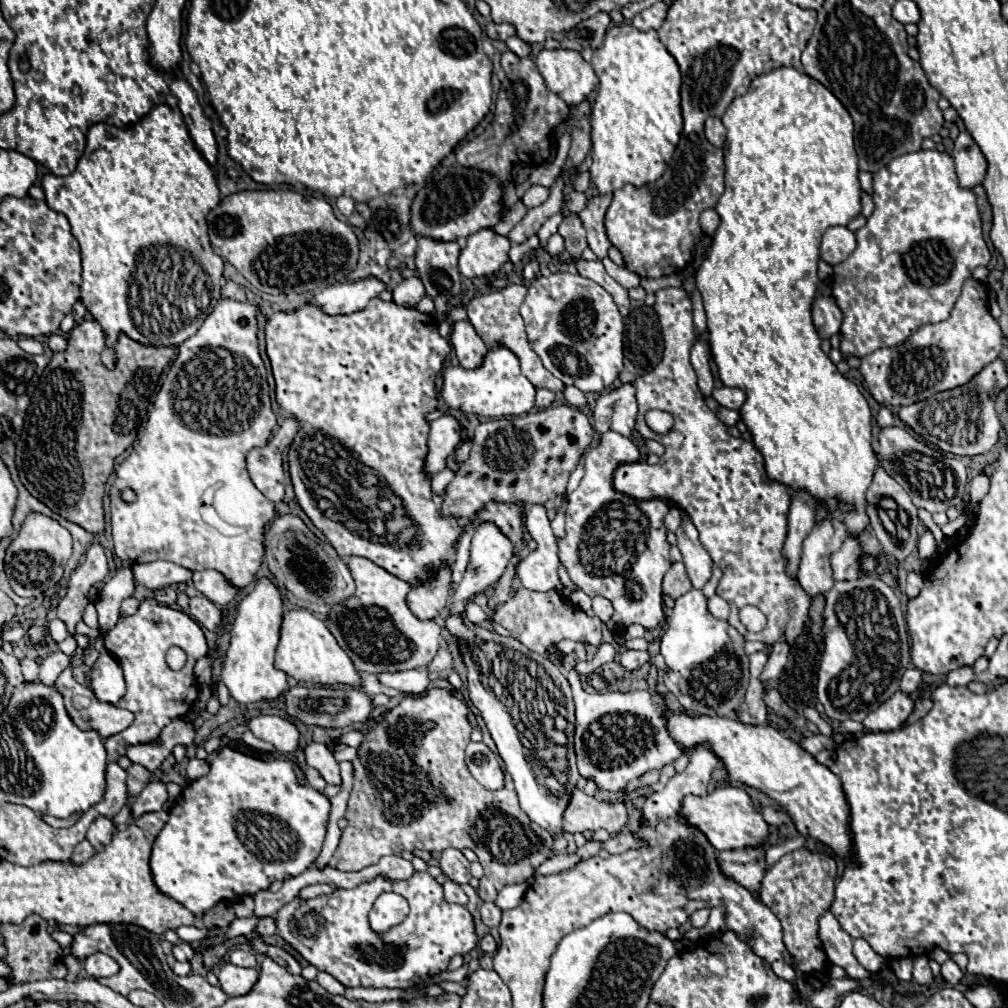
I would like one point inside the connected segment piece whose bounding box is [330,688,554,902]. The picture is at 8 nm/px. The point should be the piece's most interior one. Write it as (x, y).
(436, 804)

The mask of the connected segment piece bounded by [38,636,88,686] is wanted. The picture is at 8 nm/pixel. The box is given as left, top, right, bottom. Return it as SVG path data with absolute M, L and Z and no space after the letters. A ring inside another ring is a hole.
M76 636L76 640L78 640L78 652L76 652L76 656L70 658L70 656L66 656L66 654L62 654L60 650L58 650L56 654L50 654L50 656L40 664L38 682L46 684L46 686L52 686L54 680L58 678L58 674L60 674L66 666L78 666L78 664L82 664L82 656L84 656L82 650L84 650L84 646L88 646L88 638L86 638L86 636Z

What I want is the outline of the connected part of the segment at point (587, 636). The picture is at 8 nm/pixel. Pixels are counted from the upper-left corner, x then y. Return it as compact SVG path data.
M526 588L514 590L514 596L492 614L492 630L500 636L516 638L532 652L544 654L546 648L554 644L554 640L570 638L576 642L586 642L598 646L602 642L602 622L596 616L586 616L580 608L566 602L556 590L550 592L532 592Z

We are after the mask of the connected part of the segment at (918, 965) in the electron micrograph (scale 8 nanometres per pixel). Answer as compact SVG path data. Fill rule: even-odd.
M916 956L914 958L914 972L912 972L912 980L916 984L932 984L934 976L930 972L930 964L928 964L928 956Z

